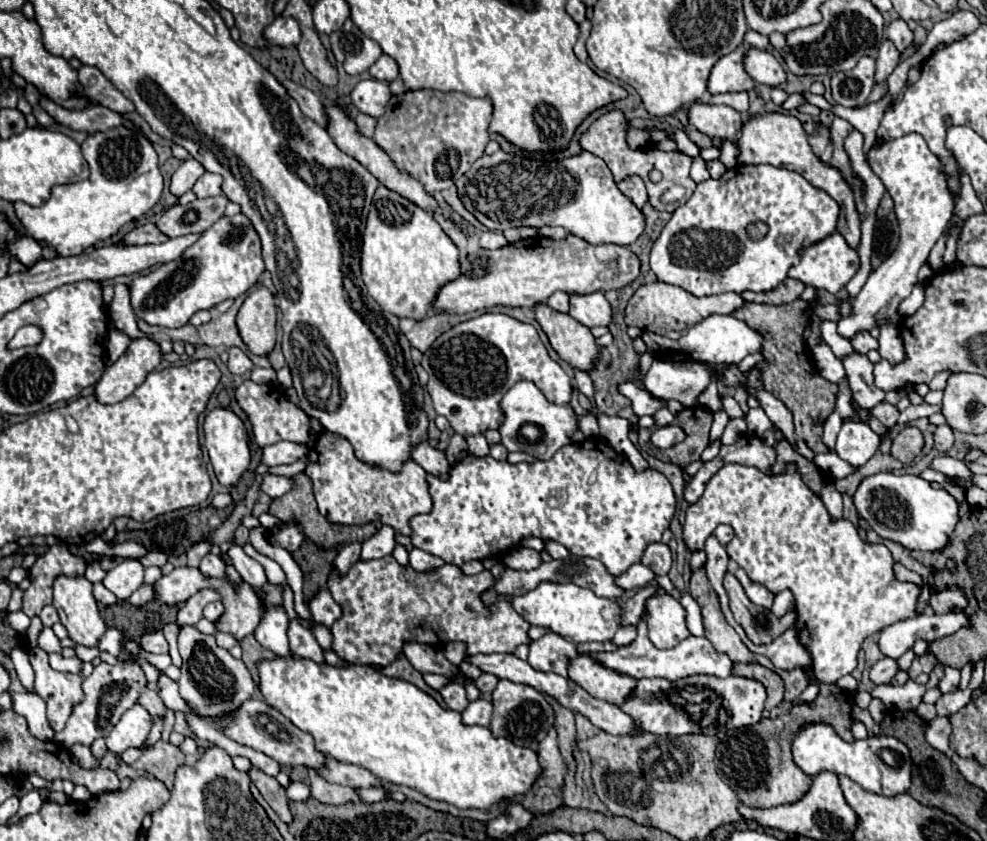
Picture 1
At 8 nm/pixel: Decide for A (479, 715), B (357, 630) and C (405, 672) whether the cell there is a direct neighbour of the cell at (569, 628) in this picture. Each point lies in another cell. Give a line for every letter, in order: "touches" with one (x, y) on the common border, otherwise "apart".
A: apart
B: touches (518, 612)
C: apart

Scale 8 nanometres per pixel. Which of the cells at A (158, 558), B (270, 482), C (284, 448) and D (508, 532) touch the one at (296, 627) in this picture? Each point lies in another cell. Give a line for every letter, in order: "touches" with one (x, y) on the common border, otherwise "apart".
A: apart
B: apart
C: apart
D: apart

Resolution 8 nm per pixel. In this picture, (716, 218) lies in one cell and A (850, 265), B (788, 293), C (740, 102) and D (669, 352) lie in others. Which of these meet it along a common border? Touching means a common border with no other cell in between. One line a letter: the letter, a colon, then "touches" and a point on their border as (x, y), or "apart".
A: touches (808, 246)
B: touches (764, 290)
C: apart
D: apart

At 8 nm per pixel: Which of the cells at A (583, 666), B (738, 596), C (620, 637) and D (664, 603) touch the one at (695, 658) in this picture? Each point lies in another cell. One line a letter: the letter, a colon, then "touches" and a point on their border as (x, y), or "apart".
A: touches (612, 669)
B: apart
C: touches (632, 640)
D: touches (666, 648)

